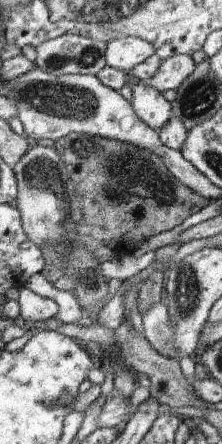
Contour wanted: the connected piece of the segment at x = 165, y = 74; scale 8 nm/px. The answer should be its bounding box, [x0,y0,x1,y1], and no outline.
[144,54,197,93]

